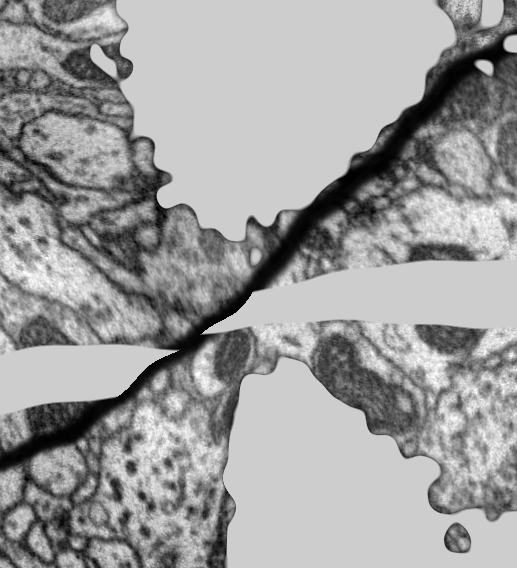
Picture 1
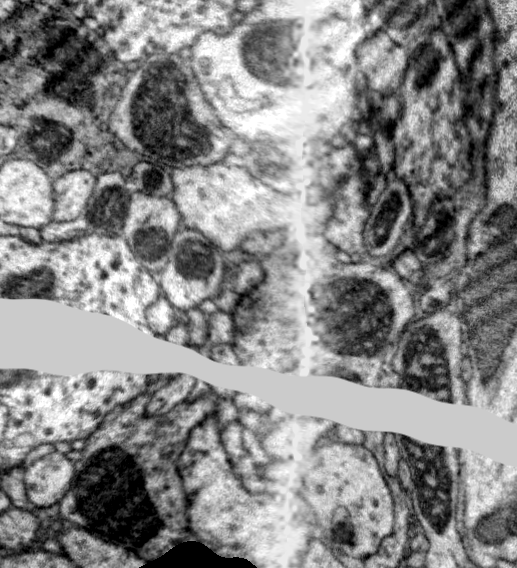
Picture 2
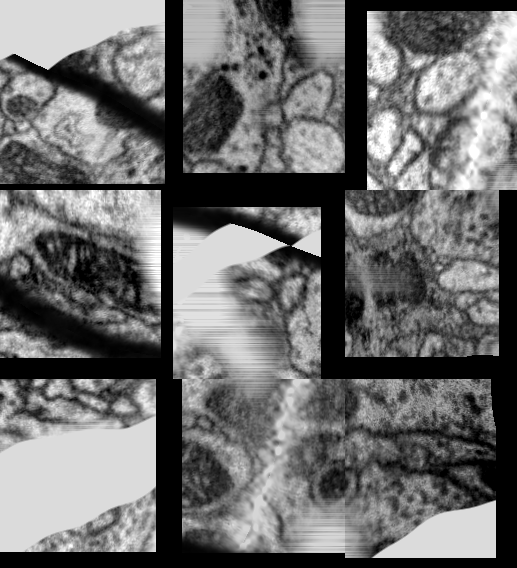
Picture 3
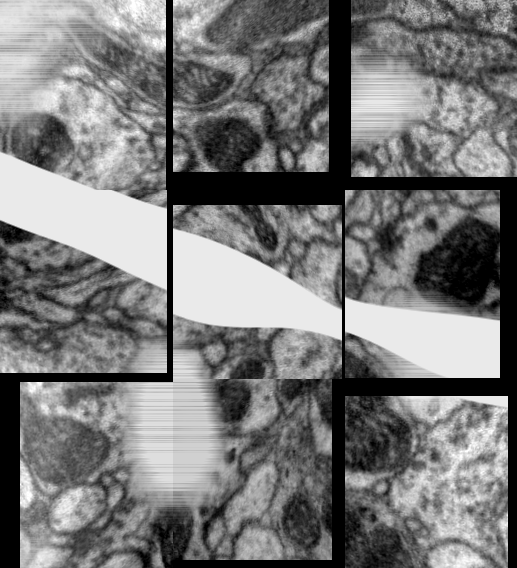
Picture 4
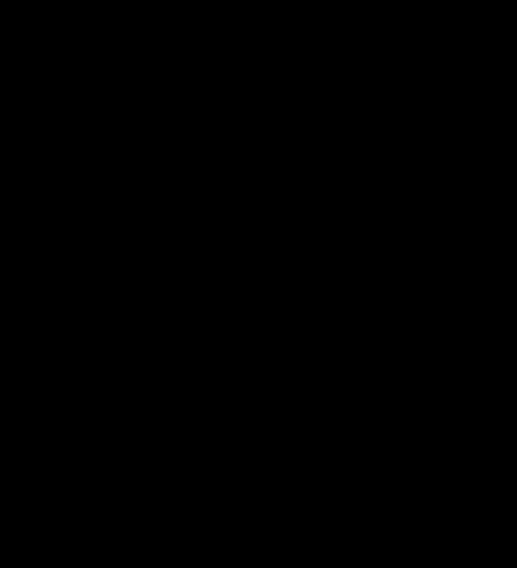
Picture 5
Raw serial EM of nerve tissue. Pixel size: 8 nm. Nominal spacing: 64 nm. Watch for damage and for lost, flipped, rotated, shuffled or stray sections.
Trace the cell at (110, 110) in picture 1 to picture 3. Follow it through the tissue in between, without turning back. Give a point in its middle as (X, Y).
(98, 314)

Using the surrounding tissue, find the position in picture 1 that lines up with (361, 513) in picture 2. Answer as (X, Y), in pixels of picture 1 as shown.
(57, 138)

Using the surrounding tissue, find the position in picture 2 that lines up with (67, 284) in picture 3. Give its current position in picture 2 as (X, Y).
(415, 494)

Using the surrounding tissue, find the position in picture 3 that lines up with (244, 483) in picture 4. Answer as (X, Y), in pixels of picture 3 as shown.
(294, 88)

